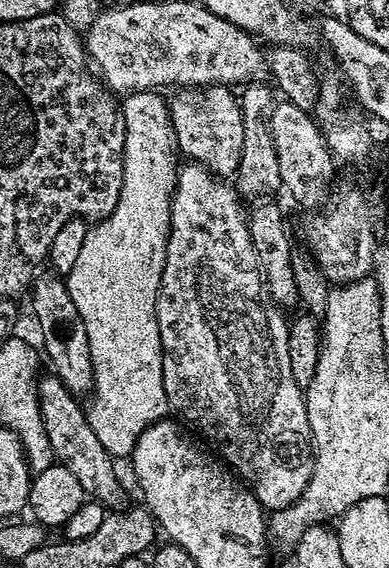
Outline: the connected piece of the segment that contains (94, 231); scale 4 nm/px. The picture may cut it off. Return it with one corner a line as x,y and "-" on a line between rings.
158,91
131,92
121,100
125,122
123,185
111,216
98,221
87,233
85,246
65,279
70,297
89,336
90,358
94,364
94,386
87,420
112,457
130,455
139,435
169,412
163,380
163,347
156,322
156,294
167,260
167,235
171,232
171,194
175,191
175,128
167,104

